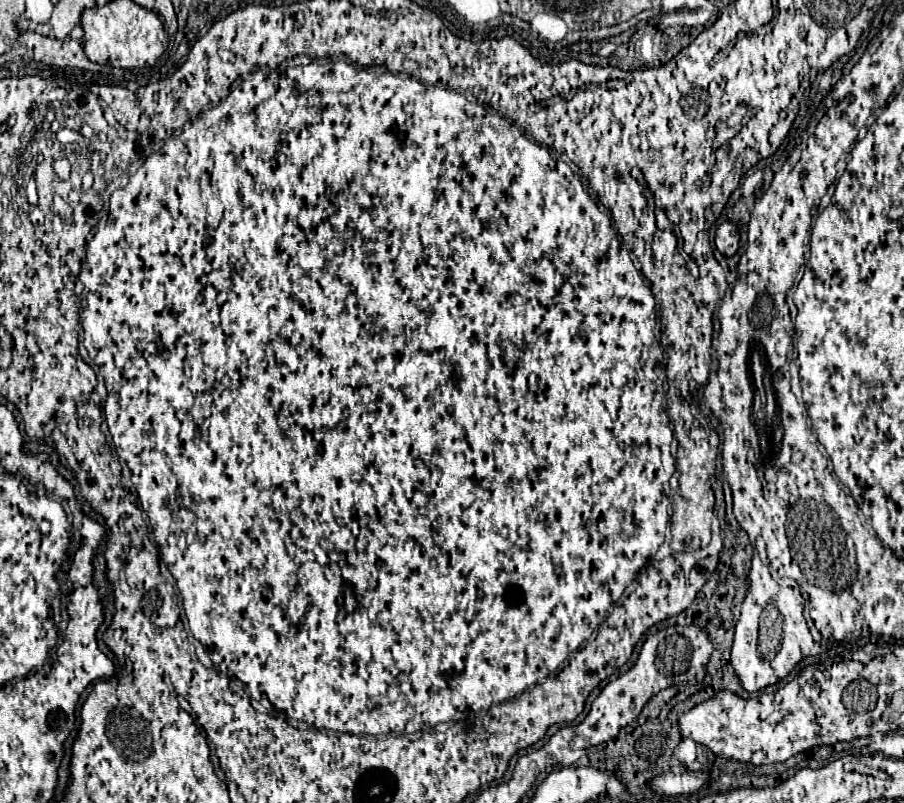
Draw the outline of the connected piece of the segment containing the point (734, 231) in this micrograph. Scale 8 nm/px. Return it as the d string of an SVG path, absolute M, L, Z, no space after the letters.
M727 221L727 223L723 223L723 225L717 227L715 245L727 257L737 253L737 249L740 247L740 235L737 227L731 221Z

